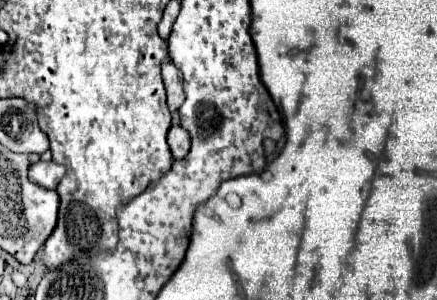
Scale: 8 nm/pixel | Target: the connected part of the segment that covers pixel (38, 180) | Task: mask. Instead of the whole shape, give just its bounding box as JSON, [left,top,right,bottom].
[28,162,66,190]

